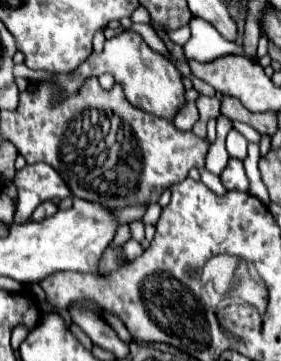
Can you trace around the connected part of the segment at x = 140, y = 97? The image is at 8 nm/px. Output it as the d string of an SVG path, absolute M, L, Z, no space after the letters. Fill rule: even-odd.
M123 32L115 38L105 40L101 52L93 52L79 68L69 74L55 74L51 84L62 88L63 96L71 96L79 92L87 78L99 78L101 74L111 74L113 80L121 84L125 98L143 112L163 116L163 118L173 118L175 112L179 112L179 108L185 106L185 96L183 96L185 88L181 84L179 70L161 54L153 52L145 44L145 40L135 32Z

